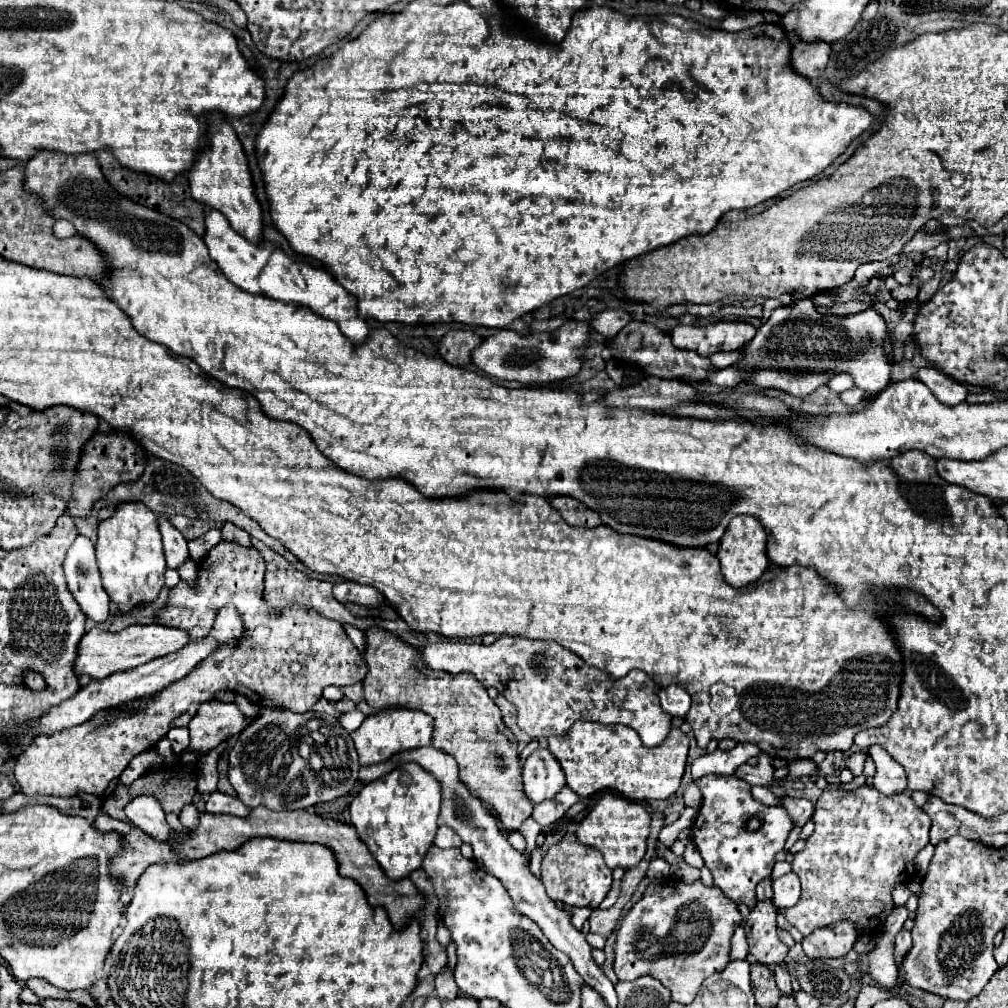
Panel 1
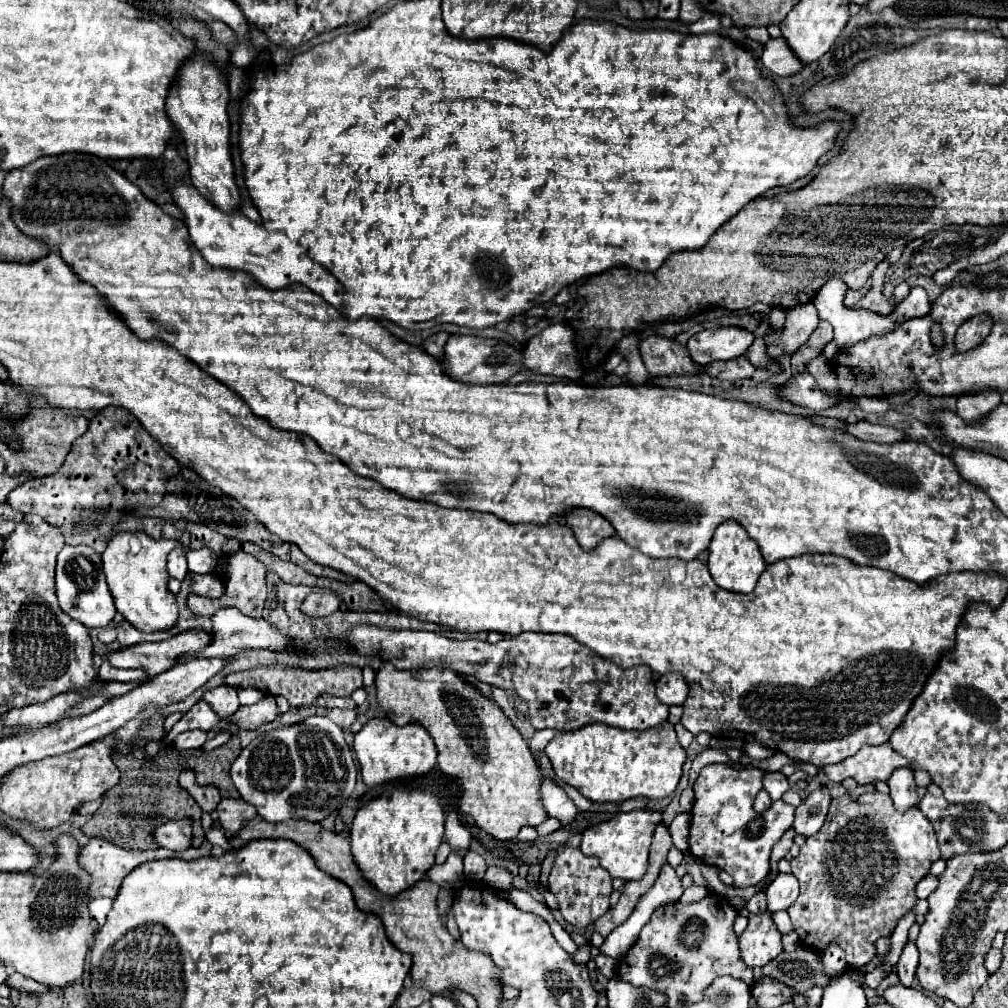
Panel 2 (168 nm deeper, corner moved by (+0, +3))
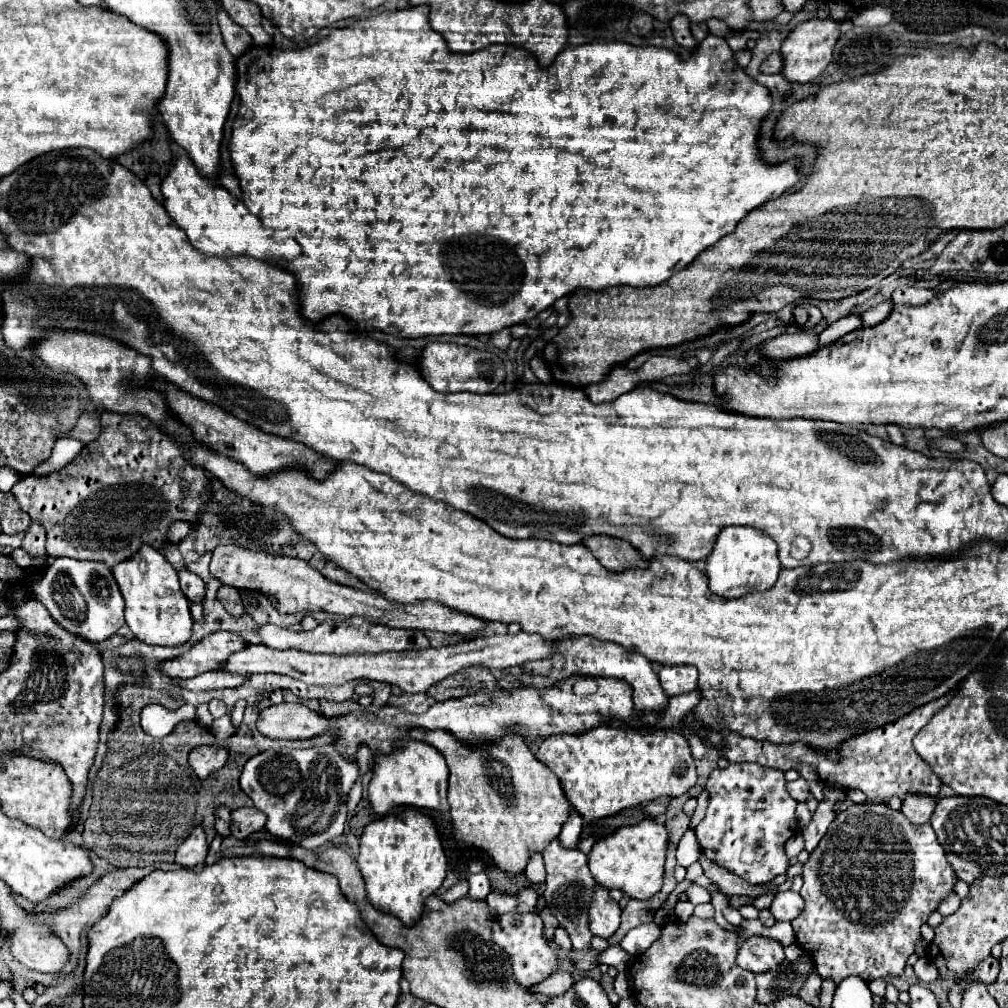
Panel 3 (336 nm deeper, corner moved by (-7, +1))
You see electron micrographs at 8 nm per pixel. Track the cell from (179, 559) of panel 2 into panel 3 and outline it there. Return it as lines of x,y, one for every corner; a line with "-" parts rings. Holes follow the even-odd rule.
181,568
181,570
179,570
179,582
181,582
183,594
185,594
189,600
193,600
193,602
201,602
201,600
203,600
205,588
203,588
203,580
201,580
197,574
189,572
187,568

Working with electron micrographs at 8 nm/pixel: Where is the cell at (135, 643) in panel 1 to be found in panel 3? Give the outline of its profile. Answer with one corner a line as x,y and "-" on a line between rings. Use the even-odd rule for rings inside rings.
217,630
207,638
203,638
201,642
197,642
187,654
179,658
163,660
159,666
161,666
161,672
171,678
193,678
207,670
217,670
217,666
225,662
229,654
245,646
247,642
241,636
233,632

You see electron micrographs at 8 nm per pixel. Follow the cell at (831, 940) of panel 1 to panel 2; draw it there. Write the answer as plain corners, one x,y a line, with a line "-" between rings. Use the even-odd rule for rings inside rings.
830,944
826,948
826,952
822,952
822,964
824,964
824,972
826,976
836,976
836,974
842,974
846,972
848,964
844,960
844,952
840,946
836,944

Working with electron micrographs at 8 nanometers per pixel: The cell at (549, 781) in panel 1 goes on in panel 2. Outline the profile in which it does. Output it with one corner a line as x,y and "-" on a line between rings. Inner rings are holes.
542,778
542,788
540,788
540,790
542,790
542,800
544,800
546,812
548,812
552,818
560,820
562,826
570,824
570,822
576,818
578,810
576,810
574,802
566,796
566,792
564,792
560,786
556,786
556,784
554,784
552,780
548,780
548,778

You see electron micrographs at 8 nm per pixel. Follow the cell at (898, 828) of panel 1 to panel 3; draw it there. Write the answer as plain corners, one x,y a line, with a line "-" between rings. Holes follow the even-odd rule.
853,804
841,818
851,832
827,832
819,846
803,864
803,888
799,894
805,900
803,912
791,922
797,934
797,944
815,962
821,978
841,982
847,976
861,976
865,982
885,976
901,976
907,958
913,954
919,938
919,928
937,908
939,900
953,890
955,872
947,862
943,846
937,842
931,824
911,824
901,812
887,804

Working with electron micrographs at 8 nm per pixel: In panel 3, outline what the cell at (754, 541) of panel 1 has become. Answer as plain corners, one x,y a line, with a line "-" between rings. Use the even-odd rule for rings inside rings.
727,526
721,530
713,552
707,558
705,574
709,578
709,588
717,596
725,598
739,598
745,594
761,594
769,590
779,576
781,564
777,562
777,544
759,530
747,526

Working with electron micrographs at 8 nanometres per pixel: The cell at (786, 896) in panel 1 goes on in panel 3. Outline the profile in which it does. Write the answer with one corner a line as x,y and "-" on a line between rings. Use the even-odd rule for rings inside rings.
785,890
785,892
777,892
771,904
771,914
775,916
775,920
793,920
797,918
797,914
803,910
803,898
801,894
793,892
793,890

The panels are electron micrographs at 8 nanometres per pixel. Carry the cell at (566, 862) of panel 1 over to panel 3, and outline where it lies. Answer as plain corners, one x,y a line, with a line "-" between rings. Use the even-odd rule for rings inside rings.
597,884
593,888
589,904
589,930
601,938
609,938
617,930
621,916
619,902
615,902
609,892
609,888

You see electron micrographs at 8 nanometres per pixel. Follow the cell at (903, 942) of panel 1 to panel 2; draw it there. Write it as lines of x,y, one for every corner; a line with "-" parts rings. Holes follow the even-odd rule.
908,942
902,950
898,964
896,964
896,972
898,972
900,982
904,986
912,986
914,976
916,976
916,968
918,968
918,948
916,948
916,944

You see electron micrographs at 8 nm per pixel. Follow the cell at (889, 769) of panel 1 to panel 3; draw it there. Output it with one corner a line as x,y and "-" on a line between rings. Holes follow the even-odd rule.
907,794
901,812
911,824
925,824
931,818
933,806
935,806
935,798
927,794

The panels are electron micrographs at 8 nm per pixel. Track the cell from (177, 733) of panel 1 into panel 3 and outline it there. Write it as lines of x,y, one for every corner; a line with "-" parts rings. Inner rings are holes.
223,716
223,718
213,720
211,734
213,734
215,740
225,740
225,738
233,736
233,734
235,734
235,728
233,728
233,724
231,724
231,718
229,718
229,716

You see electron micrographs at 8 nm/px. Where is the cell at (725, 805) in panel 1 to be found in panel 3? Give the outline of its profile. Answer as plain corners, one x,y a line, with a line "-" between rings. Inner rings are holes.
753,762
729,764
723,770
715,768
705,784
709,808
695,828
703,854
717,866
751,884
765,884
775,876
785,874
789,866
785,842
799,832
795,816
797,802
789,796
785,782
781,770
757,766

